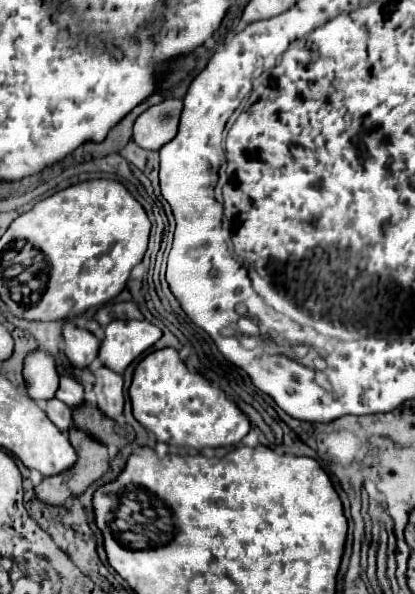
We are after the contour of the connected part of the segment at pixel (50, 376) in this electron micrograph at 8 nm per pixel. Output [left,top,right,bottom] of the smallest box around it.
[23,350,59,406]

